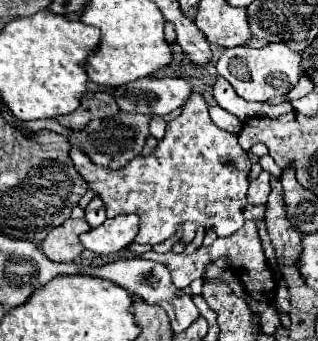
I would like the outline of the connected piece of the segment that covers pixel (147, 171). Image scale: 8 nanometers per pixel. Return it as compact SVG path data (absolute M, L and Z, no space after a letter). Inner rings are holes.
M191 94L189 102L183 106L181 114L167 124L165 138L157 144L155 152L147 158L137 156L121 170L109 170L103 166L95 166L87 158L87 154L79 148L71 148L69 158L71 158L73 166L77 168L77 172L81 172L81 178L89 184L89 190L93 190L95 196L99 196L103 200L107 218L115 218L115 216L127 214L127 212L133 212L141 218L139 234L135 238L135 242L139 242L139 244L151 244L151 246L161 244L163 240L167 240L169 236L175 234L179 224L183 224L183 240L189 244L199 226L213 228L217 232L217 236L229 236L229 234L237 232L247 220L253 220L253 222L265 220L263 218L265 206L251 206L245 196L247 194L247 172L251 168L247 152L241 150L237 136L217 128L211 122L207 102L203 100L201 94ZM223 158L229 158L233 164L231 166L223 164L221 162Z

